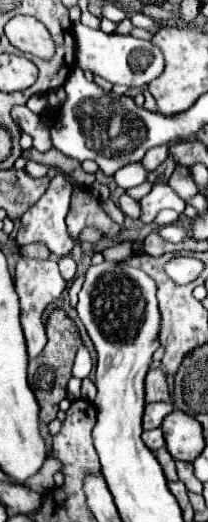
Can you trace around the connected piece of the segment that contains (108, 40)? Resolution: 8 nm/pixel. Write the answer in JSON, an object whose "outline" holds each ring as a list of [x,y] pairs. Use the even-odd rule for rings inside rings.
{"outline":[[[75,25],[75,39],[77,39],[77,65],[83,71],[91,71],[93,75],[103,77],[109,83],[119,83],[127,87],[143,87],[161,75],[165,61],[161,51],[151,41],[141,41],[131,35],[107,35],[103,31],[89,29],[85,25]]]}

